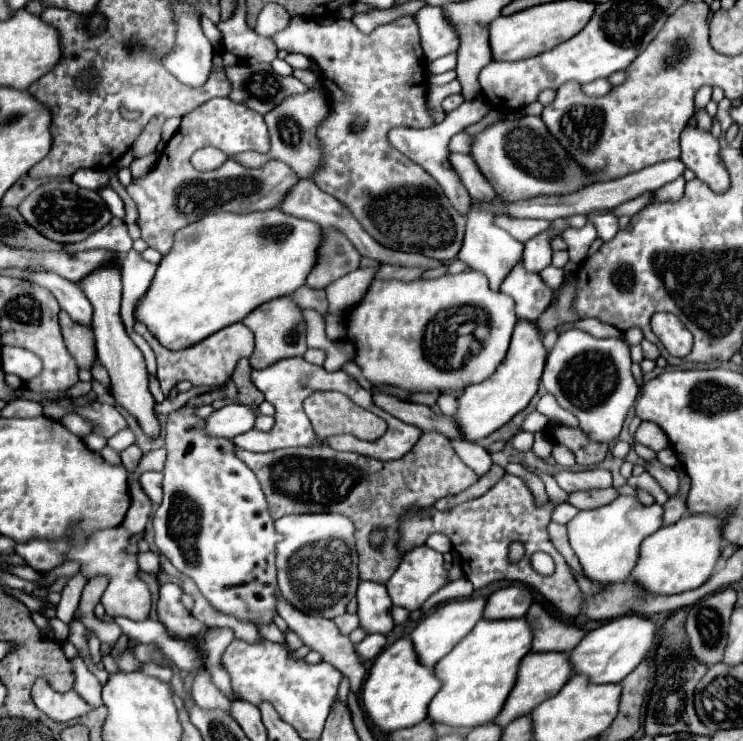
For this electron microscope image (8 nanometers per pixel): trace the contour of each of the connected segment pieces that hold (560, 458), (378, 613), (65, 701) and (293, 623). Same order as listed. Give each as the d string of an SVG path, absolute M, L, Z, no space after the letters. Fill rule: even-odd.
M554 446L552 450L552 458L556 460L556 464L560 464L562 468L572 468L576 464L574 454L566 448L566 446Z
M360 582L358 592L358 616L360 616L360 626L368 634L388 634L394 628L392 622L392 600L384 584L376 582Z
M38 678L34 682L34 686L32 686L32 700L44 714L48 714L56 722L68 722L68 720L80 718L80 716L84 716L84 714L94 710L88 702L84 702L72 690L64 692L64 694L54 692L44 678Z
M278 594L278 612L280 616L284 618L284 622L288 624L288 630L296 632L298 638L314 652L318 652L322 656L324 662L332 664L334 668L338 668L348 680L350 680L350 688L354 692L354 696L360 696L360 688L362 688L362 682L364 682L364 676L366 676L366 668L362 666L356 650L354 650L354 644L350 642L348 636L340 634L340 630L336 628L336 624L332 620L320 620L320 616L304 616L304 612L296 612L292 606L284 604L284 598Z

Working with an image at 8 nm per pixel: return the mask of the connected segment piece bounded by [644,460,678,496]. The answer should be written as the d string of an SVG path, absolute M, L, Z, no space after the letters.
M650 460L650 462L644 462L644 468L646 472L650 472L660 484L662 488L674 496L678 492L678 474L674 468L668 468L664 464L660 464L660 460Z

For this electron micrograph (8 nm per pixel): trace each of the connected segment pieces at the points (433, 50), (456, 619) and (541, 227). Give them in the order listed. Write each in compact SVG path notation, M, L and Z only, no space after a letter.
M424 6L418 14L418 28L422 36L422 48L426 60L436 60L450 52L456 52L460 46L460 36L456 28L446 20L444 10L438 6Z
M486 598L450 600L442 606L438 606L430 616L426 616L410 634L420 662L426 666L434 666L440 658L444 658L476 626L476 622L482 618L484 606L486 606Z
M496 216L496 224L510 232L520 242L528 242L536 234L552 230L552 224L548 220L512 220L506 216Z

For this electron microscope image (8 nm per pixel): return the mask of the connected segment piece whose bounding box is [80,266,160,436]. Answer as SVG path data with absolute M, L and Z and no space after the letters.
M100 268L100 272L94 272L92 276L84 278L80 282L80 288L86 292L88 300L94 306L94 318L92 328L96 336L96 352L102 366L108 370L112 388L110 394L120 402L142 426L142 430L150 436L158 436L160 424L154 412L154 398L148 390L148 372L144 364L144 356L138 350L138 346L128 338L124 324L120 320L120 300L122 300L122 276L120 268Z

